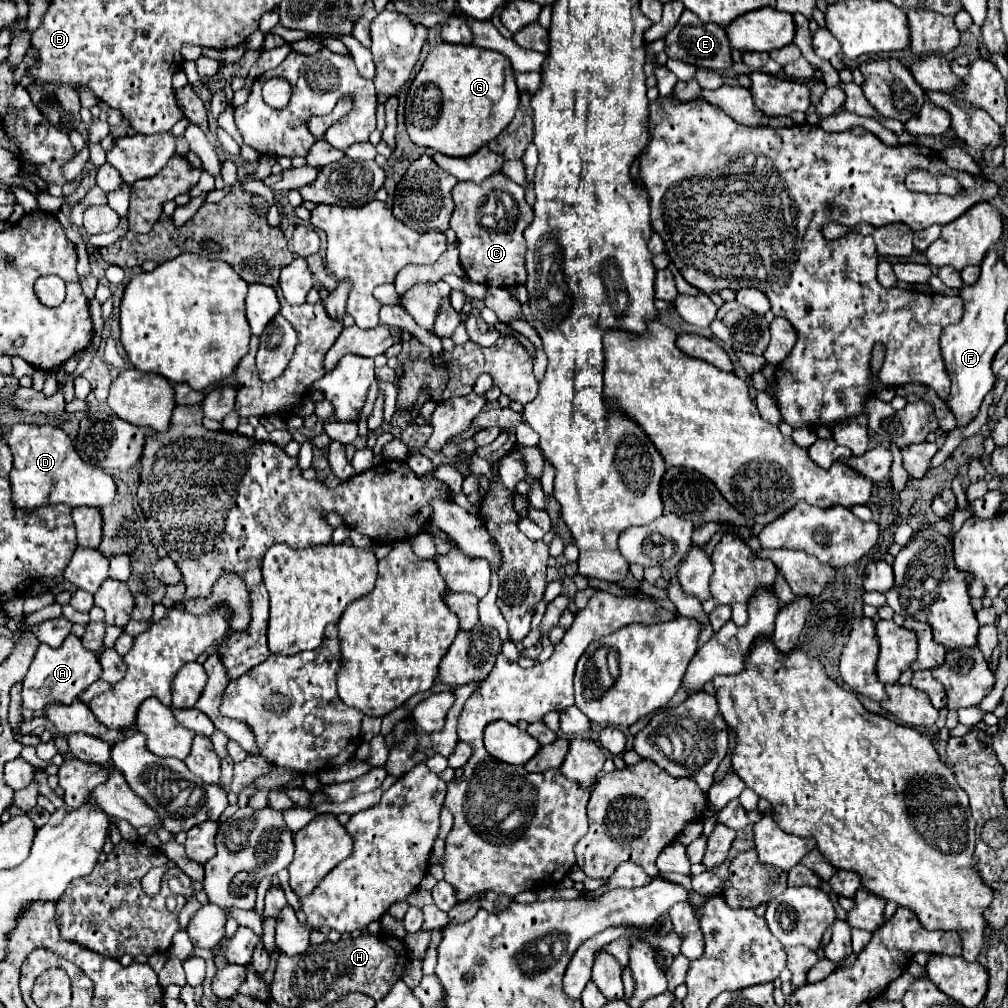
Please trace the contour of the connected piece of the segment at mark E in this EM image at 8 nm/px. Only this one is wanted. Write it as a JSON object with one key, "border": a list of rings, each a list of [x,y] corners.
{"border":[[[684,11],[678,25],[666,35],[666,55],[670,59],[680,59],[686,63],[694,63],[702,69],[714,69],[714,71],[726,71],[732,67],[732,57],[730,57],[730,43],[724,33],[724,29],[716,23],[704,23],[694,15],[692,11]]]}

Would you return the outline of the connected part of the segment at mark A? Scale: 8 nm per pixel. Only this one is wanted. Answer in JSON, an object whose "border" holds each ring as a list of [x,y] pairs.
{"border":[[[70,633],[58,649],[44,645],[38,647],[34,663],[30,665],[30,671],[24,677],[22,705],[32,711],[38,711],[44,709],[46,703],[50,701],[72,703],[82,691],[86,691],[94,681],[98,681],[100,675],[102,675],[102,665],[98,663],[98,657],[92,651],[84,649],[82,641]]]}

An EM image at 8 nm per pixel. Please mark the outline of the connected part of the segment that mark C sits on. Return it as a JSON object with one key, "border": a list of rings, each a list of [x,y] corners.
{"border":[[[494,173],[482,183],[456,183],[452,189],[456,203],[450,229],[460,241],[460,265],[470,281],[494,287],[516,287],[526,283],[526,243],[524,229],[532,221],[532,207],[524,199],[524,189],[504,173]]]}

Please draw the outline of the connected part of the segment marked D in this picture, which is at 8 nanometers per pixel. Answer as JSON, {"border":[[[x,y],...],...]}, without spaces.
{"border":[[[14,423],[6,441],[14,455],[14,467],[10,471],[10,487],[12,487],[12,505],[16,509],[30,511],[42,505],[58,505],[58,503],[64,503],[68,507],[84,507],[84,505],[104,507],[112,503],[116,495],[114,479],[102,469],[86,465],[78,457],[74,443],[64,429],[56,425]]]}

